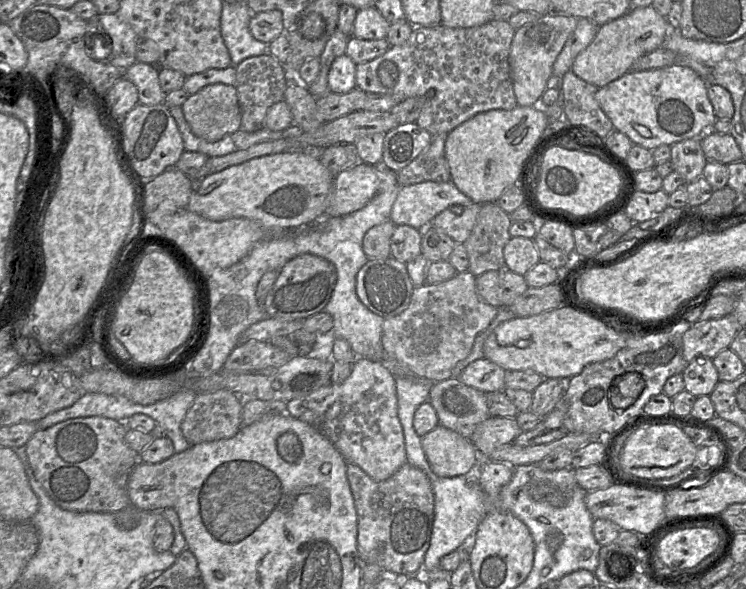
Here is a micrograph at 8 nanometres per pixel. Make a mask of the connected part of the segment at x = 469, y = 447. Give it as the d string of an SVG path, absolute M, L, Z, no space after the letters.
M440 424L421 442L432 471L440 477L466 475L481 458L469 439Z

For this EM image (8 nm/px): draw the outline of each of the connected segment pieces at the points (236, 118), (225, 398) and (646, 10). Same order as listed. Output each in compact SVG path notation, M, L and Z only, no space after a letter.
M222 83L210 84L190 95L181 106L191 131L207 142L216 142L240 129L241 111L235 86Z
M229 390L198 394L181 431L189 444L229 439L242 428L243 399Z
M652 5L629 10L623 16L599 26L592 42L575 58L571 70L586 82L601 88L626 74L640 57L658 49L670 26Z

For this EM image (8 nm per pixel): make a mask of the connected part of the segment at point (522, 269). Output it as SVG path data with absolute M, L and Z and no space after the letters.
M511 237L504 258L507 269L523 276L540 261L534 240L525 237Z

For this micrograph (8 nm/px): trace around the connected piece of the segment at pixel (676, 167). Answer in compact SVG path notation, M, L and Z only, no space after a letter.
M694 137L673 144L670 161L673 171L680 174L686 183L701 177L708 161L701 148L701 137Z

